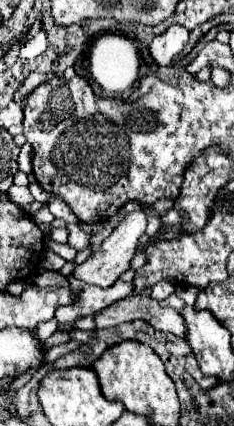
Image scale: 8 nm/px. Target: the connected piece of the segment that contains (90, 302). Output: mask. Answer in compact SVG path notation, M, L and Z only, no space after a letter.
M69 275L69 287L79 293L79 297L65 307L59 307L55 313L55 319L59 323L67 323L73 325L73 321L85 317L85 315L95 315L99 311L103 311L105 307L109 307L115 301L121 301L129 295L133 295L133 281L115 281L113 287L101 289L101 287L93 287L93 285L85 285L81 281L77 281L73 275Z

